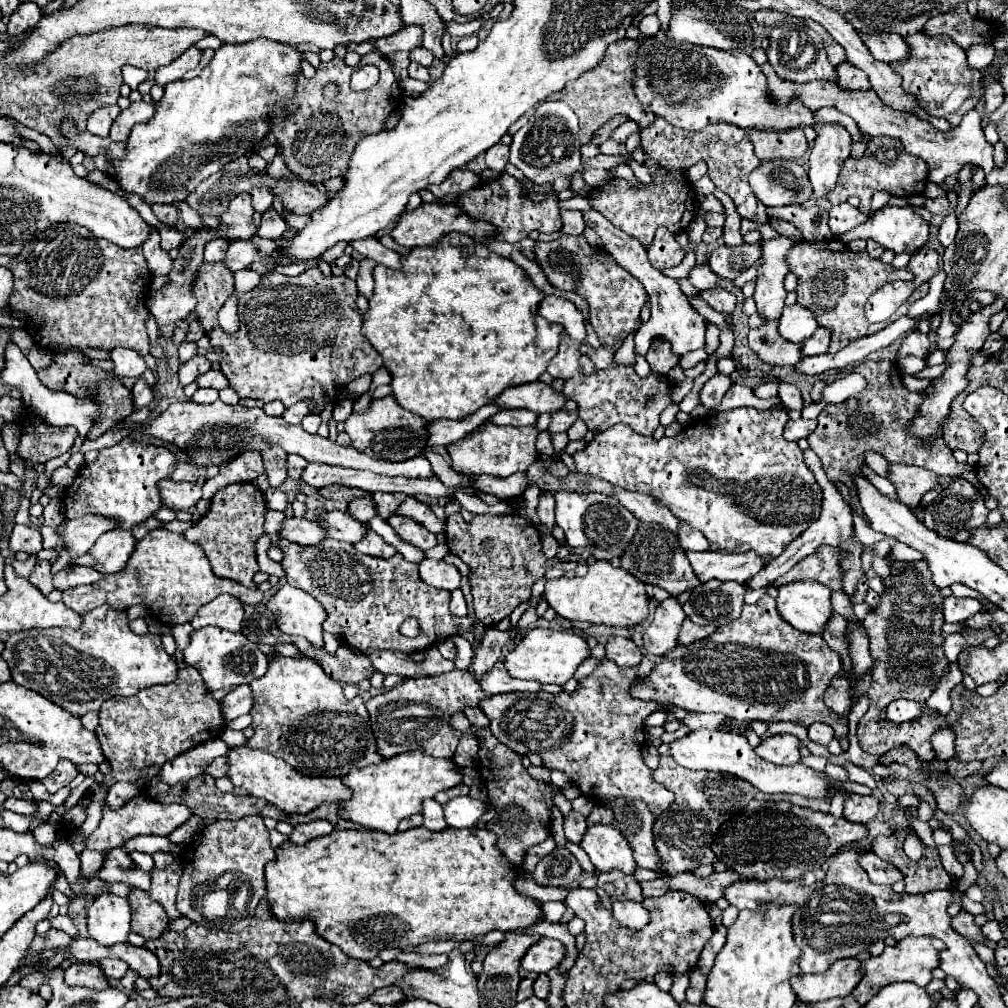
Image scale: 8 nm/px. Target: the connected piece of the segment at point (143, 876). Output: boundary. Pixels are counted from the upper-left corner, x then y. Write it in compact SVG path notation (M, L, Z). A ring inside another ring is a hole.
M121 848L107 852L107 858L103 860L103 868L101 868L101 880L123 882L123 884L143 888L143 890L149 890L149 886L151 886L149 872L133 868L129 854Z

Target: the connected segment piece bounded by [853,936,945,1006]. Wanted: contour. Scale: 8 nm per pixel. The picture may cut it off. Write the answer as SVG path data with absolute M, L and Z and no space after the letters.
M921 936L921 938L903 938L901 942L895 942L893 946L885 946L881 956L871 956L869 960L863 962L863 974L861 974L861 982L857 984L857 988L853 990L853 998L865 1006L877 992L879 988L893 984L893 982L915 982L917 986L927 986L931 982L931 970L939 966L939 956L937 952L943 950L943 942L929 938L929 936Z

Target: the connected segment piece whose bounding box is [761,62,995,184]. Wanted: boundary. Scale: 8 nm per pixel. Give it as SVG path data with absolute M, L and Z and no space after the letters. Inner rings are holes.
M767 62L761 66L761 70L763 70L763 74L767 74L771 98L775 98L775 102L779 102L779 106L785 106L787 102L791 102L791 98L799 98L799 102L803 102L809 110L817 110L823 106L835 106L841 112L845 112L847 116L851 116L857 122L859 130L863 130L865 134L869 134L869 136L885 134L885 136L903 140L903 146L909 154L919 156L929 164L929 180L935 184L941 184L947 176L959 174L965 164L981 166L985 170L985 174L989 174L995 168L993 144L989 144L985 140L985 134L981 128L981 118L979 118L977 110L967 112L955 130L941 132L941 130L933 128L929 120L921 120L915 114L903 114L899 110L891 110L891 106L879 102L879 96L875 94L875 90L843 90L837 82L831 82L831 80L791 84L787 80L779 78Z

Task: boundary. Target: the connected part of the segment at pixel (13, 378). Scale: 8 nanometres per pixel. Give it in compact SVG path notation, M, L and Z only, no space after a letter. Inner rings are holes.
M9 342L5 346L5 358L7 358L7 364L5 364L5 370L1 372L1 382L7 388L11 388L11 390L19 390L21 392L21 398L23 398L25 406L29 408L29 412L35 418L39 418L39 420L43 420L43 422L47 422L51 426L57 426L57 424L75 426L79 436L83 440L87 440L87 432L89 432L89 428L91 428L91 424L95 420L95 414L97 414L95 408L97 406L91 404L91 402L81 402L81 400L77 400L77 398L73 398L73 396L69 396L65 392L51 392L49 388L45 388L39 382L33 366L29 364L29 360L23 356L23 352L19 350L19 346L15 342Z

